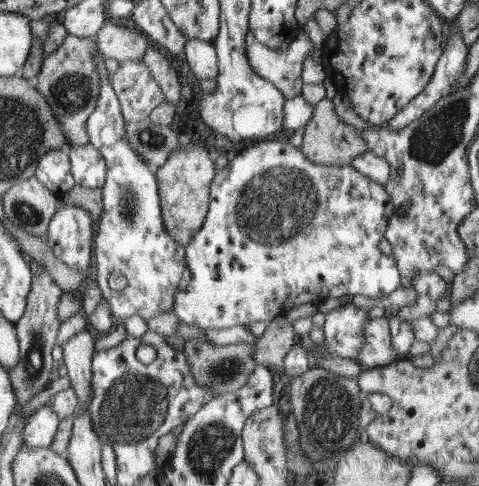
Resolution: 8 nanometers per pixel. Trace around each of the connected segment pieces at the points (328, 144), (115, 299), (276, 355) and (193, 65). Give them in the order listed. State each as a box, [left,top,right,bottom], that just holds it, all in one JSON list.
[[300,97,368,165],[87,53,186,323],[254,318,298,369],[183,38,218,80]]

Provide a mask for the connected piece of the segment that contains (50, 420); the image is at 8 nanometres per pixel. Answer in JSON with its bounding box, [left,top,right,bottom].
[21,405,59,448]

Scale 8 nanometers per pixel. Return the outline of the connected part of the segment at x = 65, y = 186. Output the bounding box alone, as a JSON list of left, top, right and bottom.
[35,150,75,196]

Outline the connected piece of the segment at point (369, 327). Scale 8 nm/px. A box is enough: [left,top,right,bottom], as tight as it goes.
[358,316,405,368]

